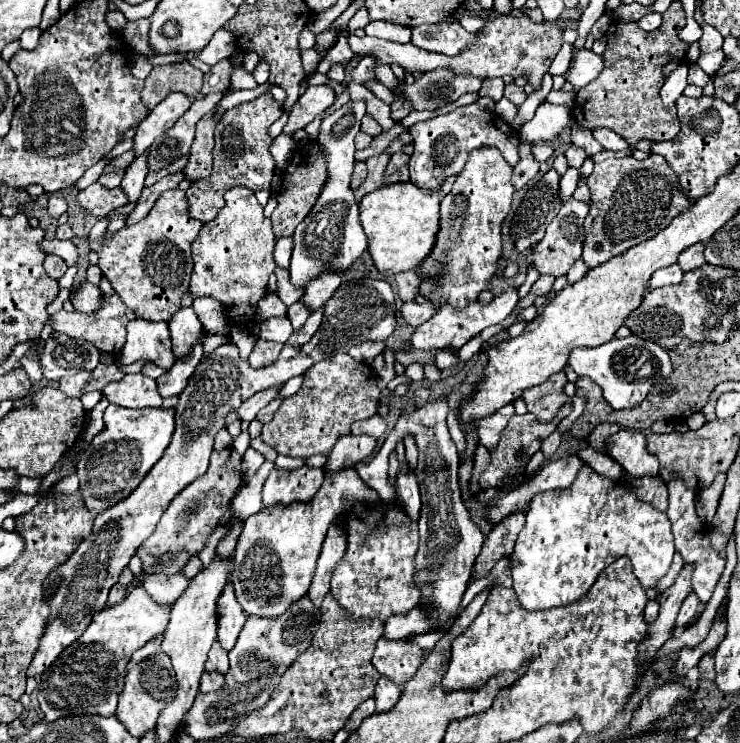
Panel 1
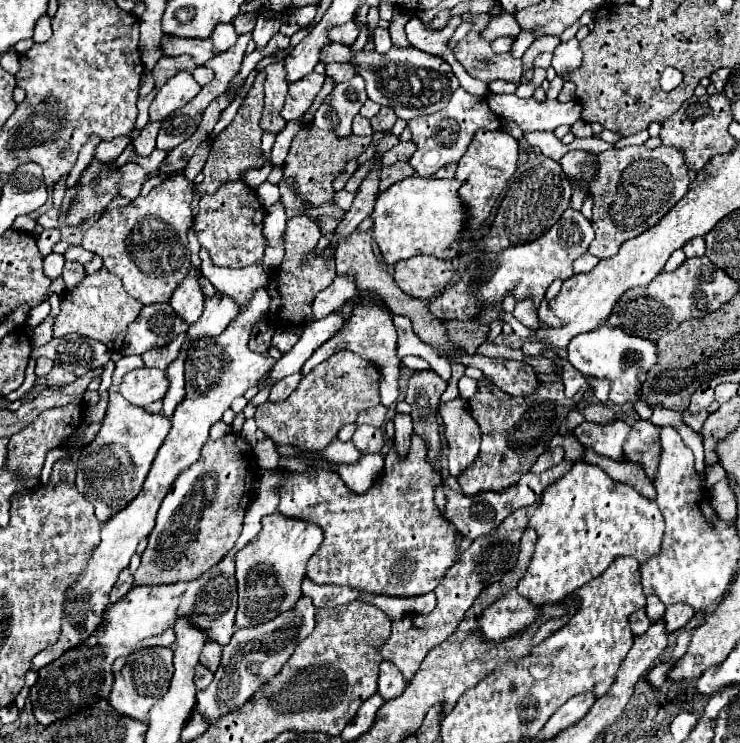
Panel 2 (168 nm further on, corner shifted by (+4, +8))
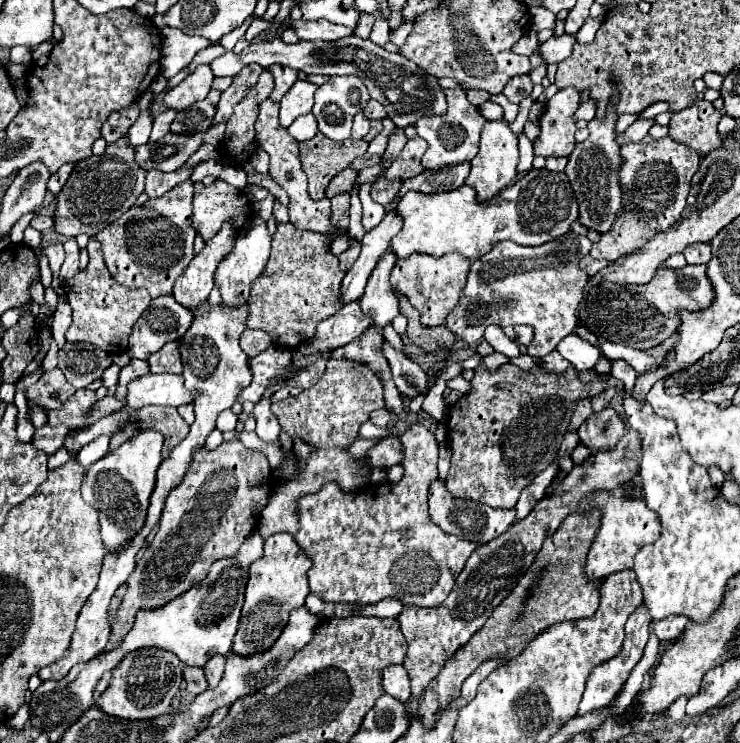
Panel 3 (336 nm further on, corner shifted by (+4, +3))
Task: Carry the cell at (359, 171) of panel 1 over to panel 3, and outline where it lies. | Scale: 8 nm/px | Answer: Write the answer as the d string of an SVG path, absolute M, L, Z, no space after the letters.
M350 166L344 168L344 170L338 172L338 174L332 178L332 182L328 184L328 188L326 188L326 196L332 198L332 196L336 196L336 194L340 194L340 192L350 190L352 184L354 184L354 180L356 180L356 176L358 176L358 172L356 172L354 168L350 168Z

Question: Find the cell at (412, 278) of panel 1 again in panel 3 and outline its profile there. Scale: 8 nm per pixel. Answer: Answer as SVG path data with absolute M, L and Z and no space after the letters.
M412 254L410 258L396 262L390 274L390 282L396 290L406 294L410 304L420 312L422 326L444 326L444 318L460 298L468 270L470 260L460 254L446 254L440 258L434 258L430 254Z

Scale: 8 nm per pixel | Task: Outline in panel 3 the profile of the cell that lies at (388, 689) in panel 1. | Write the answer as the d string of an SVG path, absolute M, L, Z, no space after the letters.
M388 666L384 668L384 676L382 676L382 686L384 692L394 696L400 702L408 702L410 698L410 680L408 680L408 672L404 670L404 666Z

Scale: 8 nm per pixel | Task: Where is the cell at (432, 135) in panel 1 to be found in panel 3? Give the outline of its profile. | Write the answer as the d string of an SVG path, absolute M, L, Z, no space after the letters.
M462 88L456 90L444 90L448 98L448 112L444 116L428 116L420 118L416 122L418 136L428 142L428 150L422 156L422 166L426 170L470 162L478 154L478 142L480 142L480 130L486 124L486 118L480 114L476 106L472 106L466 100L466 92Z

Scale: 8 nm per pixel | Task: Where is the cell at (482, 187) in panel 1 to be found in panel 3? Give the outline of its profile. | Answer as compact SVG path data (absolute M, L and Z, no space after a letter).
M506 120L486 122L482 136L480 136L480 150L478 150L476 158L472 160L472 168L466 178L466 184L476 190L476 198L480 202L488 202L500 190L504 190L506 186L510 186L514 182L516 166L518 166L518 138L508 128L508 122Z

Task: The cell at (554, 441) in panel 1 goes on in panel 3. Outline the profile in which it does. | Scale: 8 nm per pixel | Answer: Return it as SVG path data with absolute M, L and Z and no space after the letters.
M584 398L578 402L578 408L574 410L572 414L572 420L570 420L570 432L576 432L580 428L580 424L592 414L592 408L590 408L590 398Z

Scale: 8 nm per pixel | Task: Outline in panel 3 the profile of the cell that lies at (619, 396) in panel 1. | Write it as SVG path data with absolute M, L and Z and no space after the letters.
M568 334L564 340L560 340L560 344L556 346L556 350L576 368L576 370L590 370L598 364L602 352L600 348L592 346L588 340L580 338L578 334Z

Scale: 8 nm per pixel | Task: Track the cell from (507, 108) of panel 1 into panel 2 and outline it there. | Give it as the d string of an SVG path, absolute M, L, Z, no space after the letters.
M488 95L486 101L488 101L488 107L492 109L492 113L496 113L500 119L504 119L504 117L514 119L522 127L522 131L554 131L560 125L574 125L578 119L582 119L578 101L560 103L558 99L544 99L540 103L534 97L520 99L516 95Z

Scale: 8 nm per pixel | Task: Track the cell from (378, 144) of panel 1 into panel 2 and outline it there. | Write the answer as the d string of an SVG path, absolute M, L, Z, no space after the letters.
M304 125L298 135L292 139L292 147L290 153L286 157L284 163L284 177L296 177L296 189L288 187L284 183L284 179L280 181L280 199L286 207L286 215L294 217L294 215L302 215L304 207L308 205L322 205L326 201L332 201L334 197L334 189L332 189L332 181L336 179L338 173L342 173L344 165L350 159L356 159L360 153L364 153L368 149L368 137L358 137L358 135L348 135L348 137L336 137L336 133L332 131L324 131L318 129L316 125Z

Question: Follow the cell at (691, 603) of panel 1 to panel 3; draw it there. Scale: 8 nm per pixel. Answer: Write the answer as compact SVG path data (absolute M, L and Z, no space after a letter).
M668 616L660 622L654 624L654 634L662 640L662 642L670 642L670 640L676 640L678 636L682 636L684 632L684 626L688 624L690 620L686 616Z

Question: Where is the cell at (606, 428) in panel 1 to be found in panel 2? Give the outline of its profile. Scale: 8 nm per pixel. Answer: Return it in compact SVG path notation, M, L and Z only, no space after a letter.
M590 403L584 409L584 419L606 425L606 423L610 423L614 419L614 411L612 411L612 407L608 407L604 403Z

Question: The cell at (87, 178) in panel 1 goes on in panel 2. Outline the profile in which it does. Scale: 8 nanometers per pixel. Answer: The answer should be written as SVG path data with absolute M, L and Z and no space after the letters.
M132 129L128 135L122 135L122 137L116 137L112 141L102 141L96 149L96 159L98 161L112 161L116 159L136 137L140 135L140 129Z

